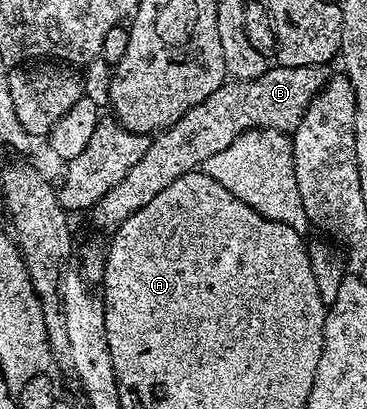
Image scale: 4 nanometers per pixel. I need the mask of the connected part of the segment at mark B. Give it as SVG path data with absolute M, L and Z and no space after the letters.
M276 64L267 67L265 73L251 81L229 79L223 82L208 96L208 100L200 100L200 104L184 112L178 122L153 135L148 152L144 152L136 168L132 168L132 172L128 172L116 188L98 201L99 224L107 232L117 230L118 225L132 212L140 212L152 196L160 196L172 180L180 180L180 176L205 167L208 159L230 147L244 131L267 129L291 133L329 77L327 67Z

